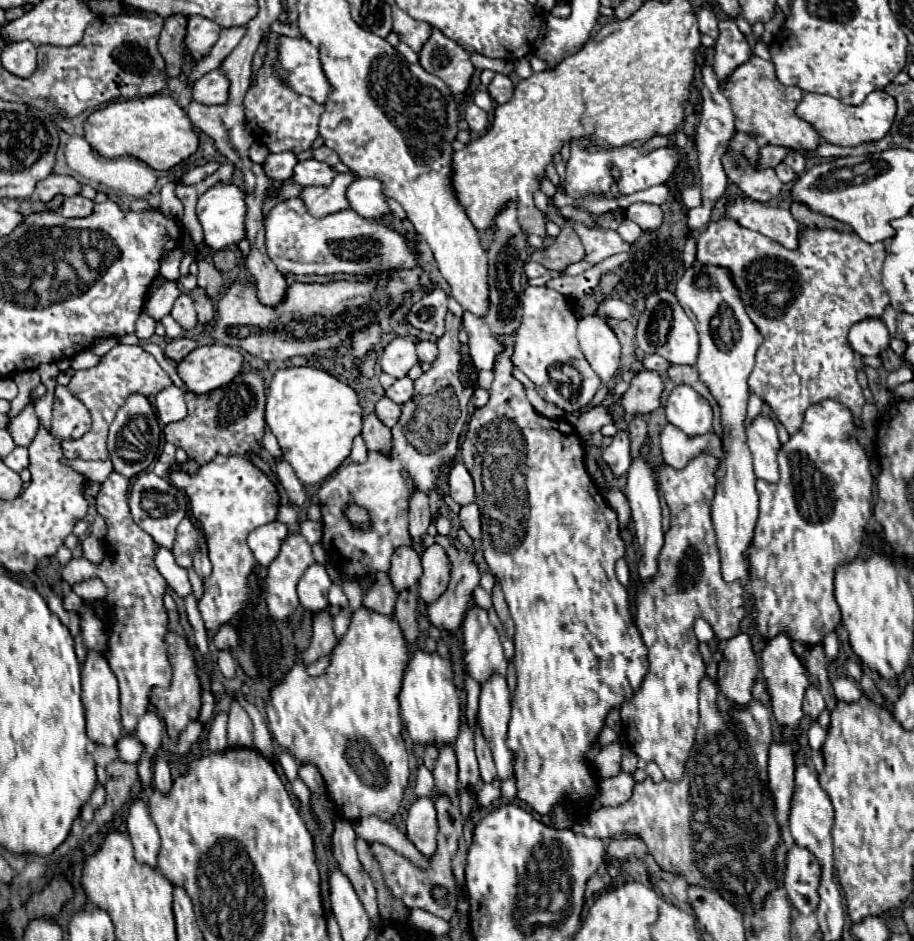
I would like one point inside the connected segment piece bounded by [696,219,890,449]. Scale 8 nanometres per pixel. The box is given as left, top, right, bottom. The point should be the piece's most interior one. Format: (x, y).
(803, 301)

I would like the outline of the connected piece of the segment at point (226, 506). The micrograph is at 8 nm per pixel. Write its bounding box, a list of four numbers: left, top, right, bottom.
[168,455,280,653]

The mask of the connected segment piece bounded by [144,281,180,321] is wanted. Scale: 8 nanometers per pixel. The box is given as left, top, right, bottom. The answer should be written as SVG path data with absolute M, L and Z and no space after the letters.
M166 281L162 287L156 289L156 293L146 301L144 311L150 313L150 317L154 317L156 321L160 321L164 315L168 315L172 311L174 301L178 299L180 289L174 281Z

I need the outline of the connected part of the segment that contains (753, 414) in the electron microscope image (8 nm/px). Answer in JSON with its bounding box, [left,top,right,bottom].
[744,395,762,427]

